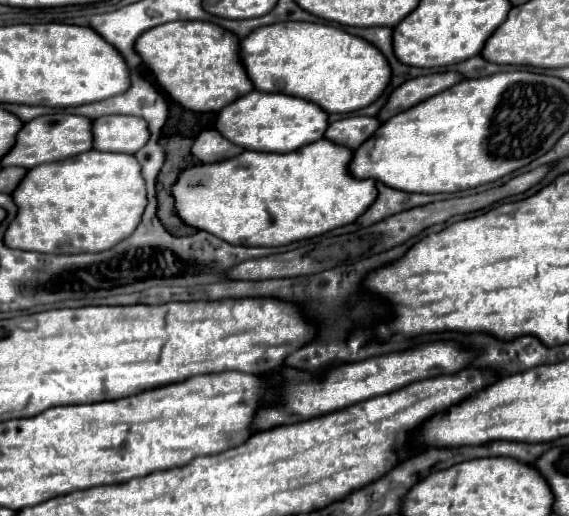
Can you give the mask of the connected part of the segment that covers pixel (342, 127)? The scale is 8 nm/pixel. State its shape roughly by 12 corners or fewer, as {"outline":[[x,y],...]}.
{"outline":[[351,116],[329,124],[325,138],[357,150],[381,122]]}

